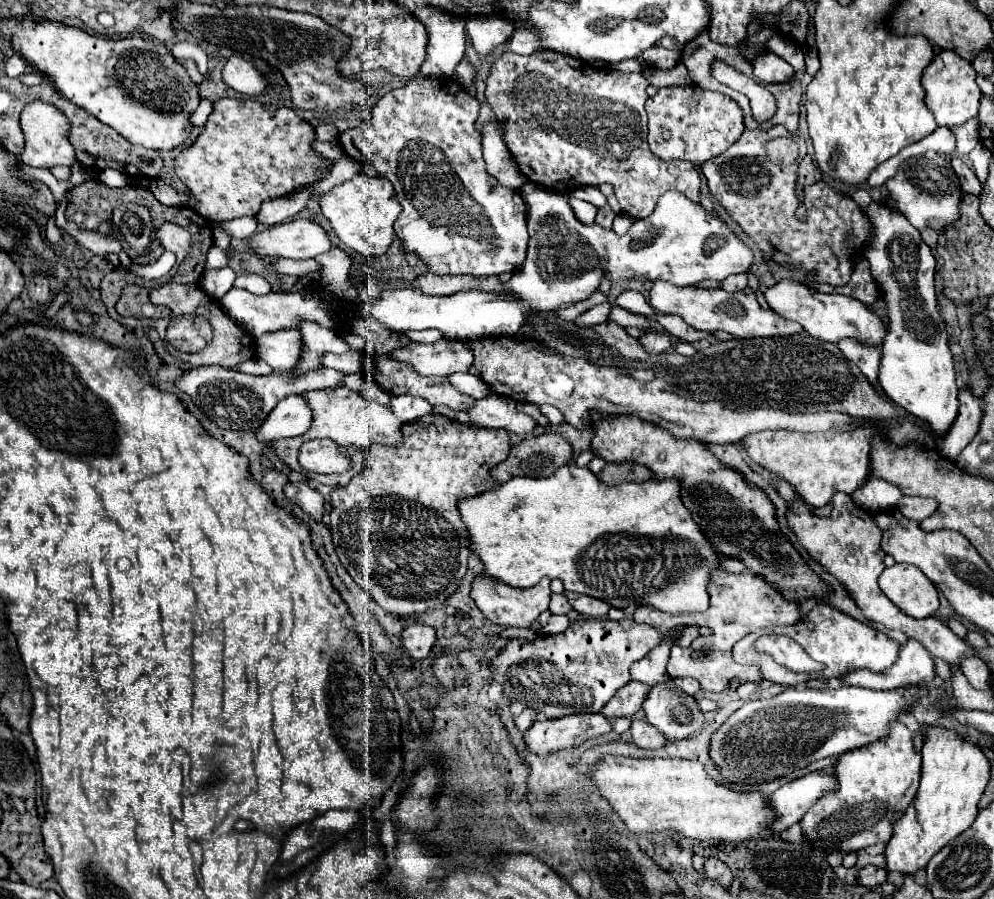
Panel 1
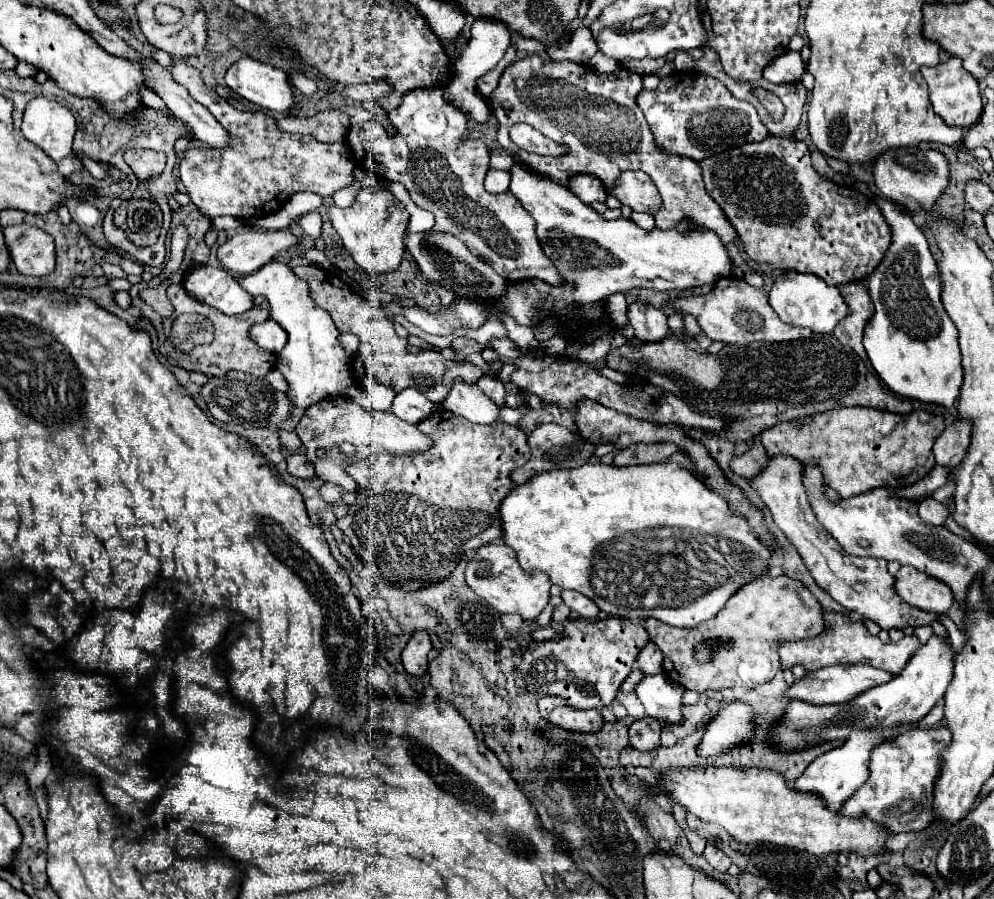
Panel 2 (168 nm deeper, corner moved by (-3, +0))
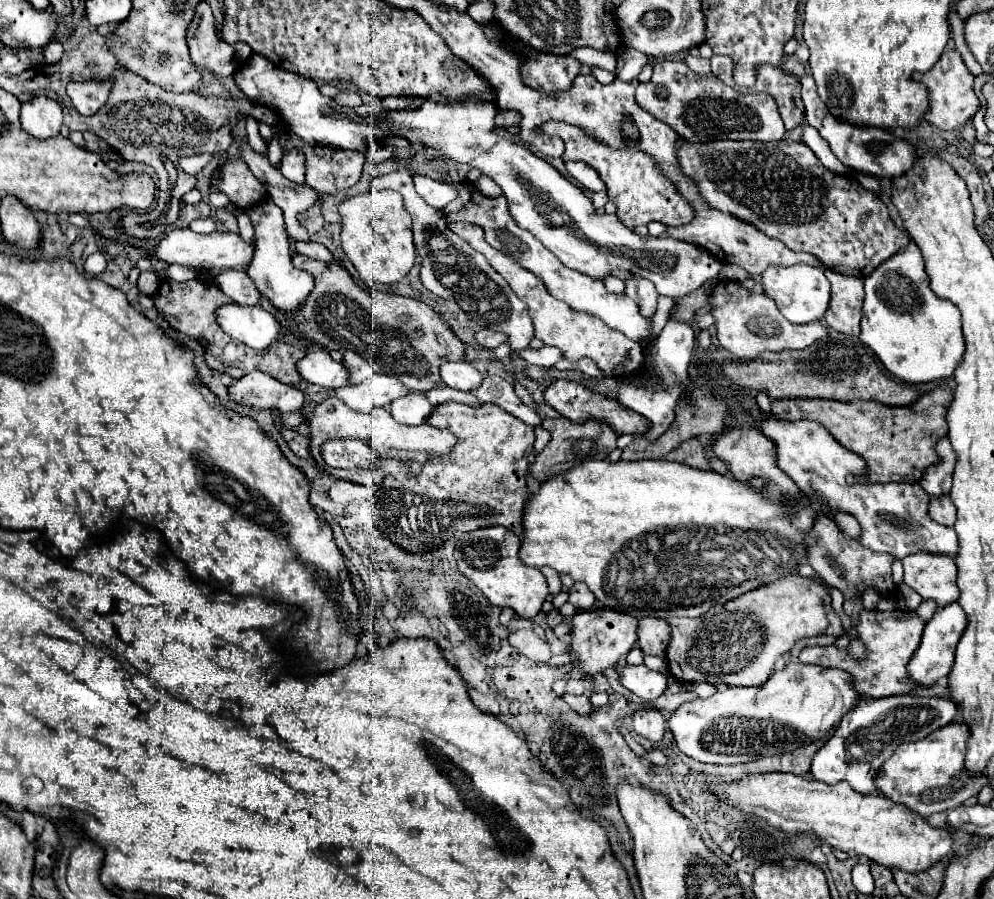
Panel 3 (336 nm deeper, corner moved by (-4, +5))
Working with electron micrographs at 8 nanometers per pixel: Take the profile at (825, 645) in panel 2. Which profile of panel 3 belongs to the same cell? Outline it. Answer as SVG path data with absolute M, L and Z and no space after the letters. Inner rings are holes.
M863 610L859 634L863 644L869 646L869 658L853 660L847 650L839 650L835 646L813 646L805 648L799 654L803 664L819 664L825 668L839 668L853 676L853 682L861 686L861 694L871 696L893 696L893 694L909 694L913 690L913 680L907 674L907 664L915 650L919 648L921 634L925 628L925 620L917 612L909 612L903 616L899 610L881 612L881 610Z

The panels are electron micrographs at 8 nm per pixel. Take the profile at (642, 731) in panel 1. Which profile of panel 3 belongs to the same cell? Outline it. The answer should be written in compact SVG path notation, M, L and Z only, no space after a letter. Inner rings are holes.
M649 708L649 710L639 710L631 716L633 720L633 730L653 742L659 742L665 734L665 718L659 710Z

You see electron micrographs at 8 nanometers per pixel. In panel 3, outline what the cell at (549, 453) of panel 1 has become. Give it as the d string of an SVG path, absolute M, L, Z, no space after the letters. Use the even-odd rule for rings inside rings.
M559 416L559 418L545 418L543 428L551 432L551 440L545 446L545 450L535 456L535 460L531 462L531 468L529 468L531 476L541 482L557 476L561 472L571 470L573 466L577 466L583 460L607 460L609 452L613 452L617 448L619 434L609 424L599 422L599 420L587 420L583 424L575 424L575 422L567 420L565 416Z

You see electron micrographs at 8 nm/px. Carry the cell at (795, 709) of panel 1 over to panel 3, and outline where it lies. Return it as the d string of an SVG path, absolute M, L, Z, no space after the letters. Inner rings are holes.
M951 602L951 606L943 606L933 614L925 626L921 646L909 662L909 676L915 678L915 682L931 688L941 678L947 678L955 660L955 646L959 642L959 634L963 634L963 626L967 626L967 618L963 618L963 608L957 602Z

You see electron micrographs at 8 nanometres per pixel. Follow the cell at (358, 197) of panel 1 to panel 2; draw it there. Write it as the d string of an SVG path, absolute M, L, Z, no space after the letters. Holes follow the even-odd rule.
M360 189L356 201L350 207L342 209L336 205L328 205L326 215L338 231L344 247L352 253L354 261L362 269L380 275L386 271L394 271L400 265L404 257L404 231L408 227L408 211L388 189Z

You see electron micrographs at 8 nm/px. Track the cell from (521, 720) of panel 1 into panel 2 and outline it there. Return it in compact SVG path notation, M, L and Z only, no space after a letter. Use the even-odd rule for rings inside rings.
M542 697L542 699L538 701L540 717L546 719L546 717L550 715L550 711L552 711L554 707L558 707L558 705L564 705L564 699L560 699L560 697Z

